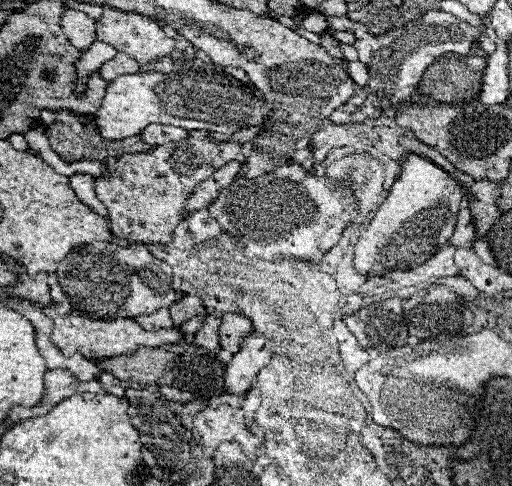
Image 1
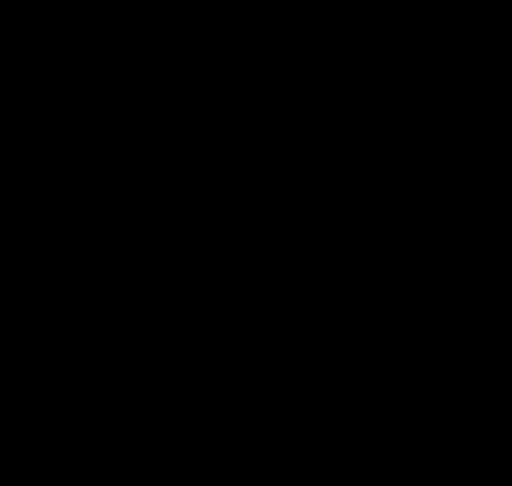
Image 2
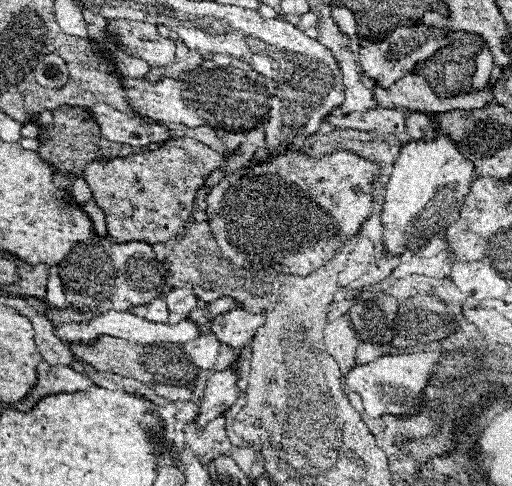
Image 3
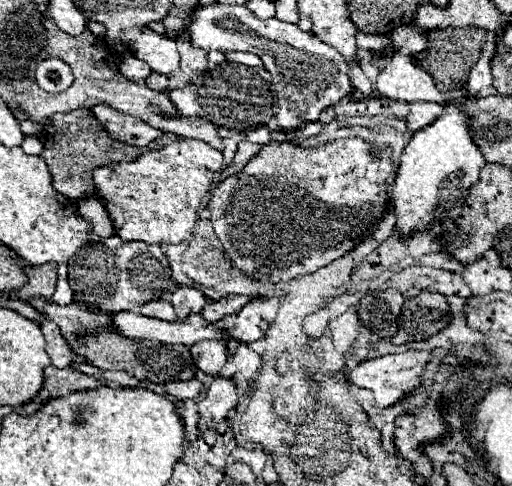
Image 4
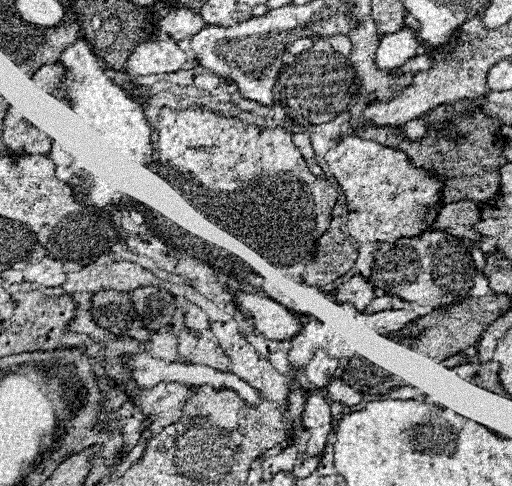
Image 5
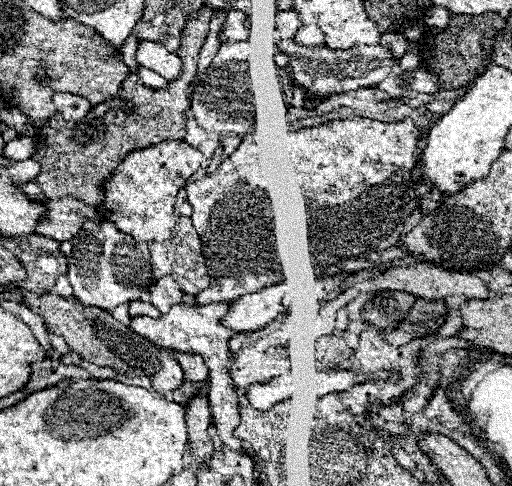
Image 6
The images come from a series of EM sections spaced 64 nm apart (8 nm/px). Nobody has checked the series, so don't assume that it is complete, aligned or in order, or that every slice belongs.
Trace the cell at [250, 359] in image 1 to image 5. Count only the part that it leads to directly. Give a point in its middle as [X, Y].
[317, 419]

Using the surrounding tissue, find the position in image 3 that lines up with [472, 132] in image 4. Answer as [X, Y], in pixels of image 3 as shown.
[469, 137]

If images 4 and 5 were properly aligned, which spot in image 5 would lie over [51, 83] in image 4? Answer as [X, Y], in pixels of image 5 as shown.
[506, 84]

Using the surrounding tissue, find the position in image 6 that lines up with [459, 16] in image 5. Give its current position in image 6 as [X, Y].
[91, 19]

